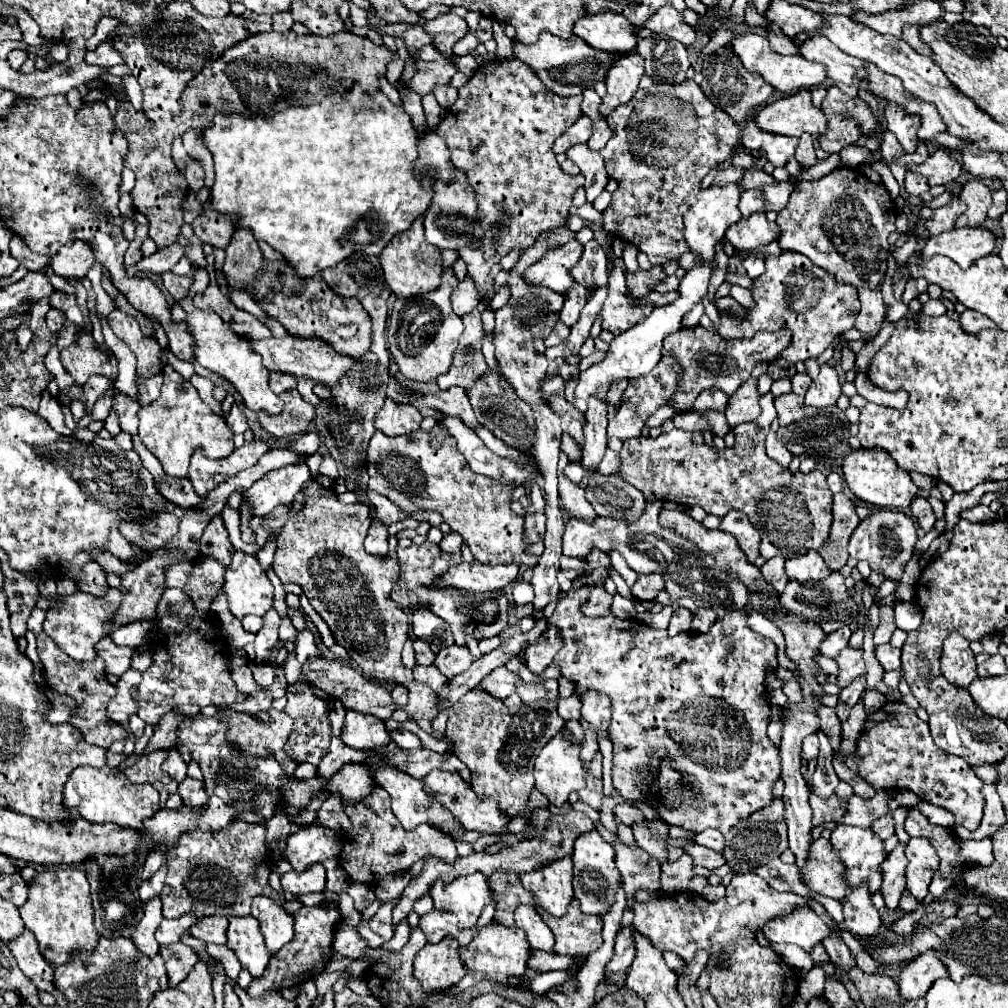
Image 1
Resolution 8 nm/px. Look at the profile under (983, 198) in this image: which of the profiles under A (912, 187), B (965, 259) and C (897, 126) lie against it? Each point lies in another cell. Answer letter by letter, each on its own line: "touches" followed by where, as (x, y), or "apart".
A: apart
B: touches (968, 226)
C: apart

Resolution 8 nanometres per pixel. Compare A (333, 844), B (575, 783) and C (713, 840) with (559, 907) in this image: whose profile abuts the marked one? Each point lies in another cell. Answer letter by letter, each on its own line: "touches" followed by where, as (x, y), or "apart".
A: apart
B: apart
C: apart

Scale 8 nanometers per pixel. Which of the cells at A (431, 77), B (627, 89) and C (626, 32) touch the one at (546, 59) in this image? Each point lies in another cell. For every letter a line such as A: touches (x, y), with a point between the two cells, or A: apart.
A: apart
B: touches (610, 67)
C: touches (593, 48)

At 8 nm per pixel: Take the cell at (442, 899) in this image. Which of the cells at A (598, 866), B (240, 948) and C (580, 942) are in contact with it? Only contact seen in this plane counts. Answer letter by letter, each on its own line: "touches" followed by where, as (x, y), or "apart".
A: apart
B: apart
C: apart

